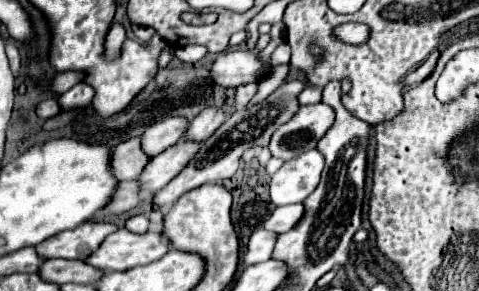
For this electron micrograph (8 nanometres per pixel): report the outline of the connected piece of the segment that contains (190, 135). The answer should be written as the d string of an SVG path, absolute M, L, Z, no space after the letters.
M206 108L202 110L188 126L184 138L186 140L192 140L192 142L204 142L206 138L210 138L210 134L214 134L218 130L218 126L222 124L224 120L224 112L222 108Z

